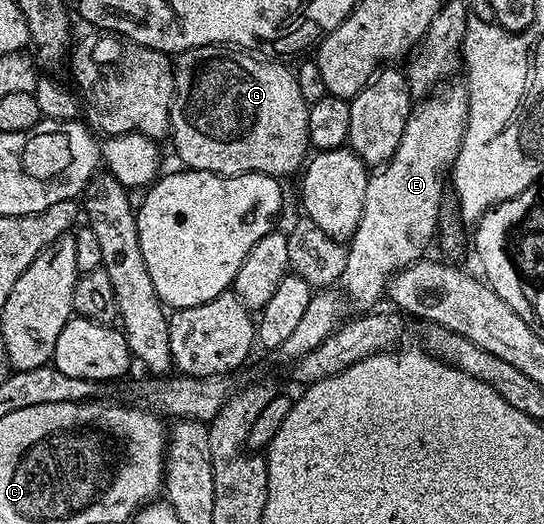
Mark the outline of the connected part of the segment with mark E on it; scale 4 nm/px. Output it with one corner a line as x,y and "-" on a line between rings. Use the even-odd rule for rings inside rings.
446,84
435,89
411,109
408,124
404,124
404,136
400,136
400,144
396,144
393,156
388,159
385,166
368,177
368,188
364,192
364,212
360,216
356,232
348,240
350,251
347,252
346,263
342,266
341,289
349,305
359,306
359,311
366,312
377,307
374,305
380,300
383,301
391,278
406,266
421,259
427,253
425,250
435,241
436,231
440,225
440,213
444,208
442,181
445,178
447,181
448,171
453,167
460,152
470,107
467,87
450,85
454,84

